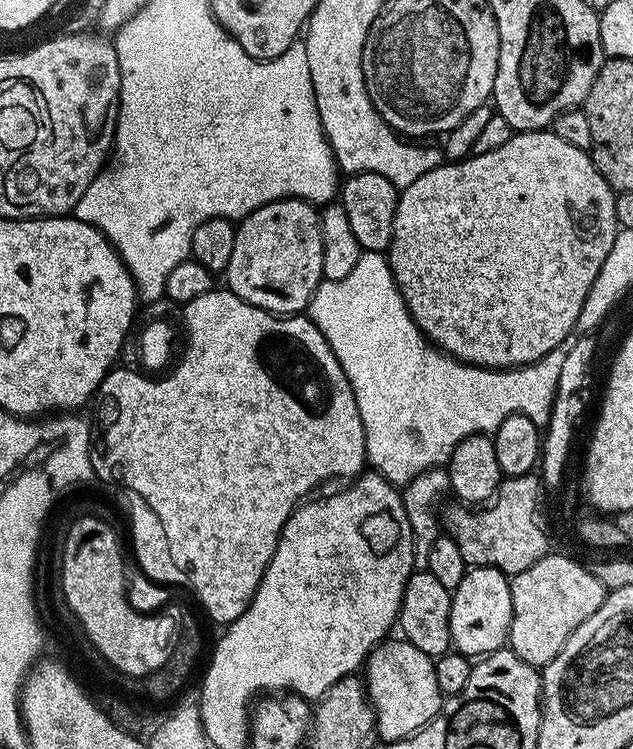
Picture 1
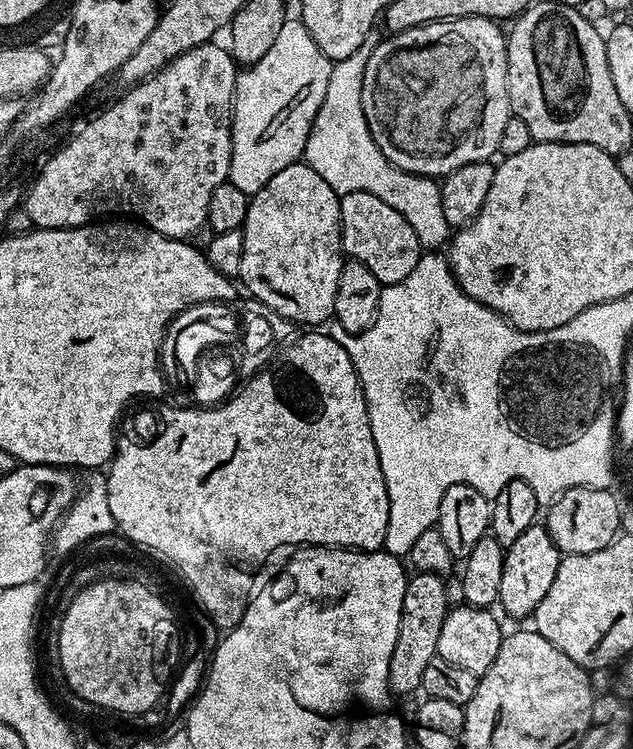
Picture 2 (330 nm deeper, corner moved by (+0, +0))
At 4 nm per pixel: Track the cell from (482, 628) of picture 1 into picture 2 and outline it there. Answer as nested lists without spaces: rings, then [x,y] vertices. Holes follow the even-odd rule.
[[[540,522],[532,523],[524,533],[519,534],[504,553],[499,607],[504,607],[512,616],[531,617],[536,611],[538,602],[546,598],[546,590],[550,590],[554,574],[558,574],[561,559],[562,553],[550,538],[547,527]]]

